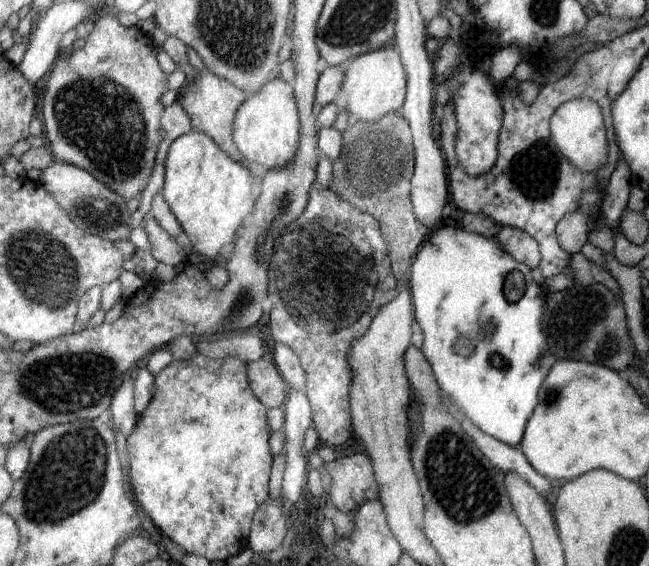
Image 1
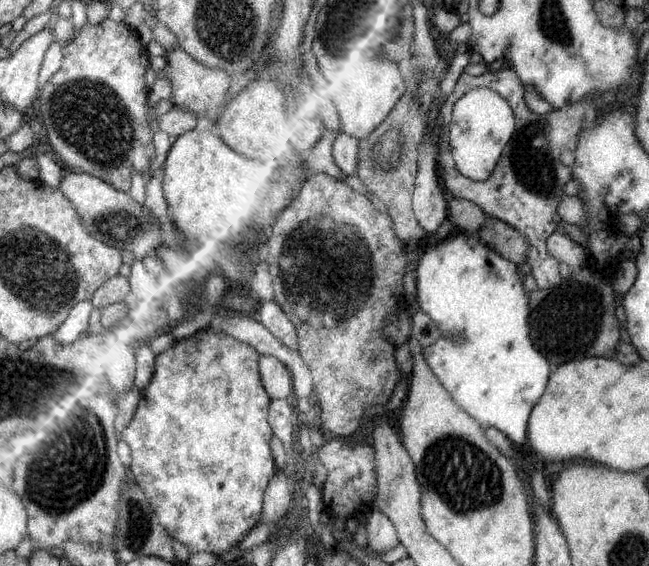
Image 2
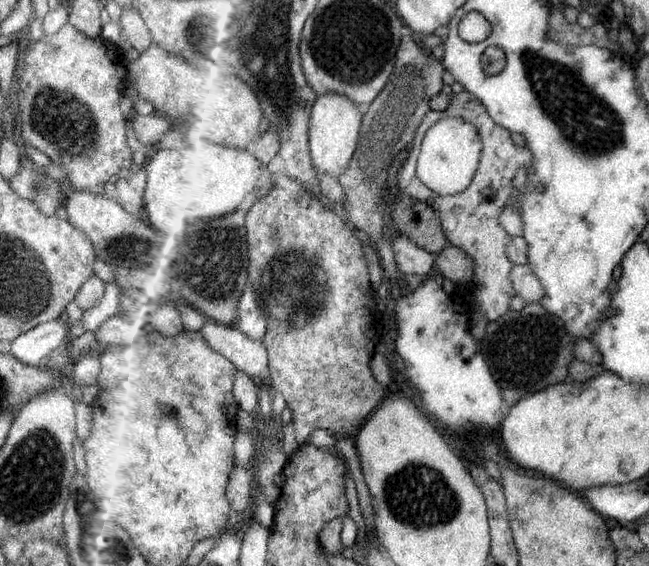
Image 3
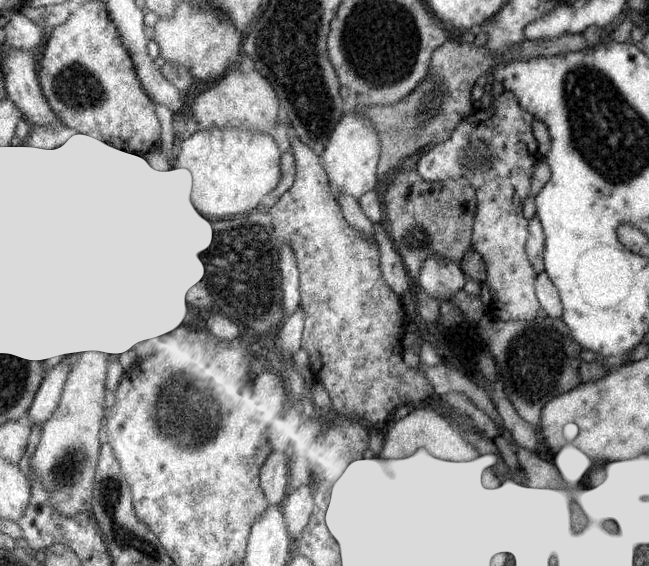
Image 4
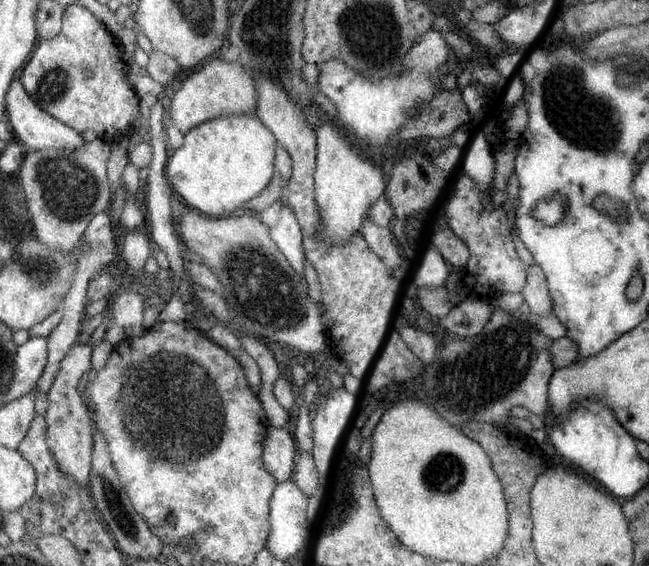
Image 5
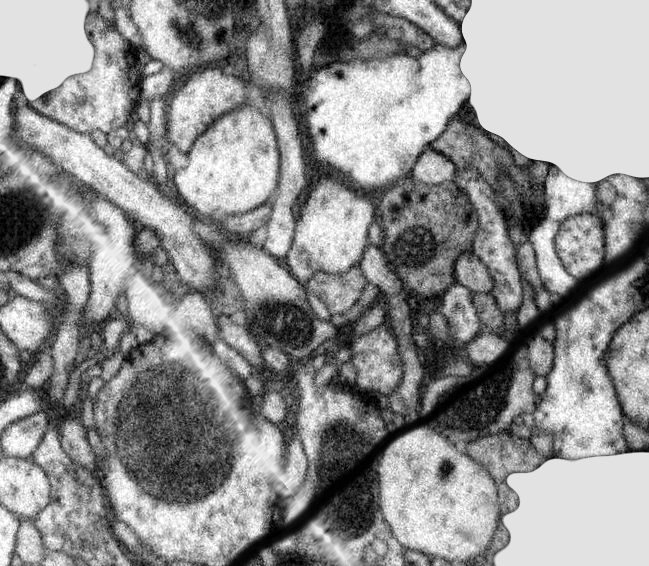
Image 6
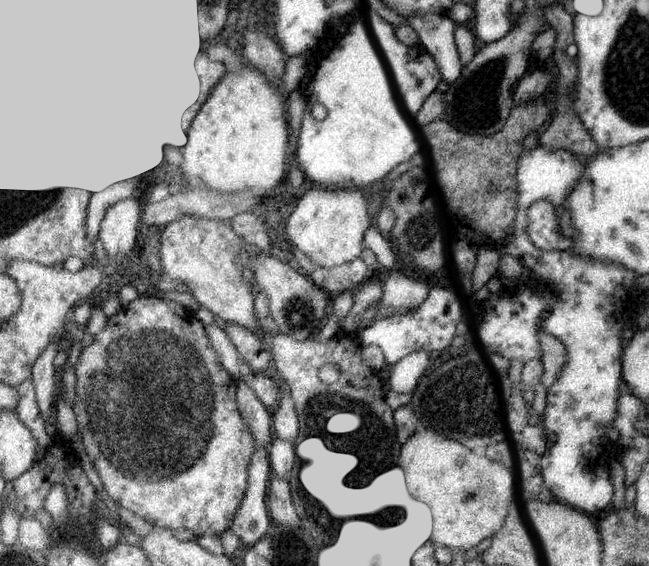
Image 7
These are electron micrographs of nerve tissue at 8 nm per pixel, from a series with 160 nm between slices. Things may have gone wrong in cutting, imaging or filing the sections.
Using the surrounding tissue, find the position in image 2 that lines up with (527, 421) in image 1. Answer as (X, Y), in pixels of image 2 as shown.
(531, 416)

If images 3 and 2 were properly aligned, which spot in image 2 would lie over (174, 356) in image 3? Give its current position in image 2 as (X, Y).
(207, 346)

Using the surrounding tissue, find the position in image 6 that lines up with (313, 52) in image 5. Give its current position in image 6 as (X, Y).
(322, 66)

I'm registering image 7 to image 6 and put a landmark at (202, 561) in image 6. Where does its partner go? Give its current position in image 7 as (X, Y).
(184, 527)

